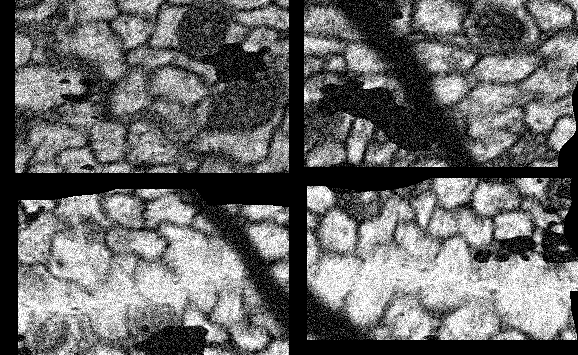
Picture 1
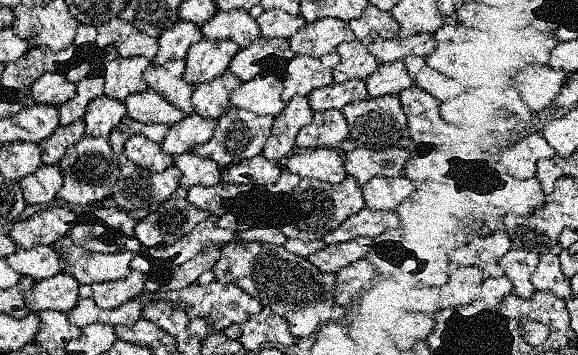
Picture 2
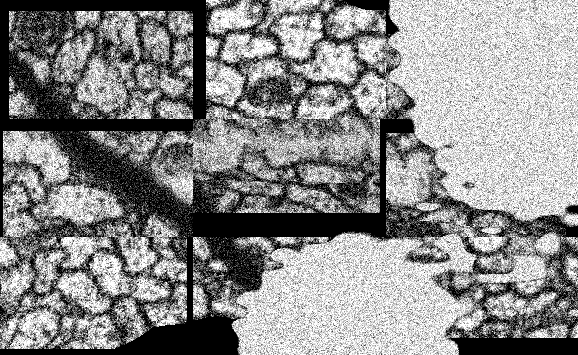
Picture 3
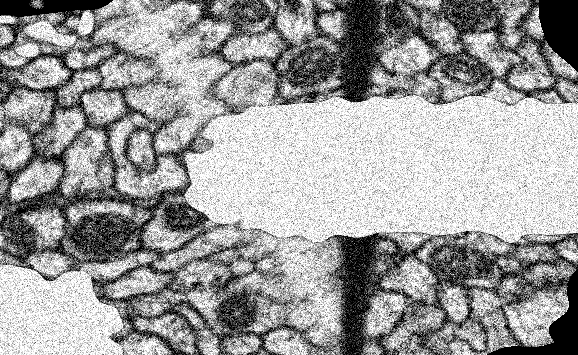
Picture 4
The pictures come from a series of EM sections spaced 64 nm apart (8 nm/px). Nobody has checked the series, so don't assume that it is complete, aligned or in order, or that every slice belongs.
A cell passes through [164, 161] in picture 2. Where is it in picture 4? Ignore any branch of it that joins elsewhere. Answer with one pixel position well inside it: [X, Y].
[141, 152]

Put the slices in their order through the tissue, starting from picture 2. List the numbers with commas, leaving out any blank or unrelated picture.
2, 1, 3, 4

